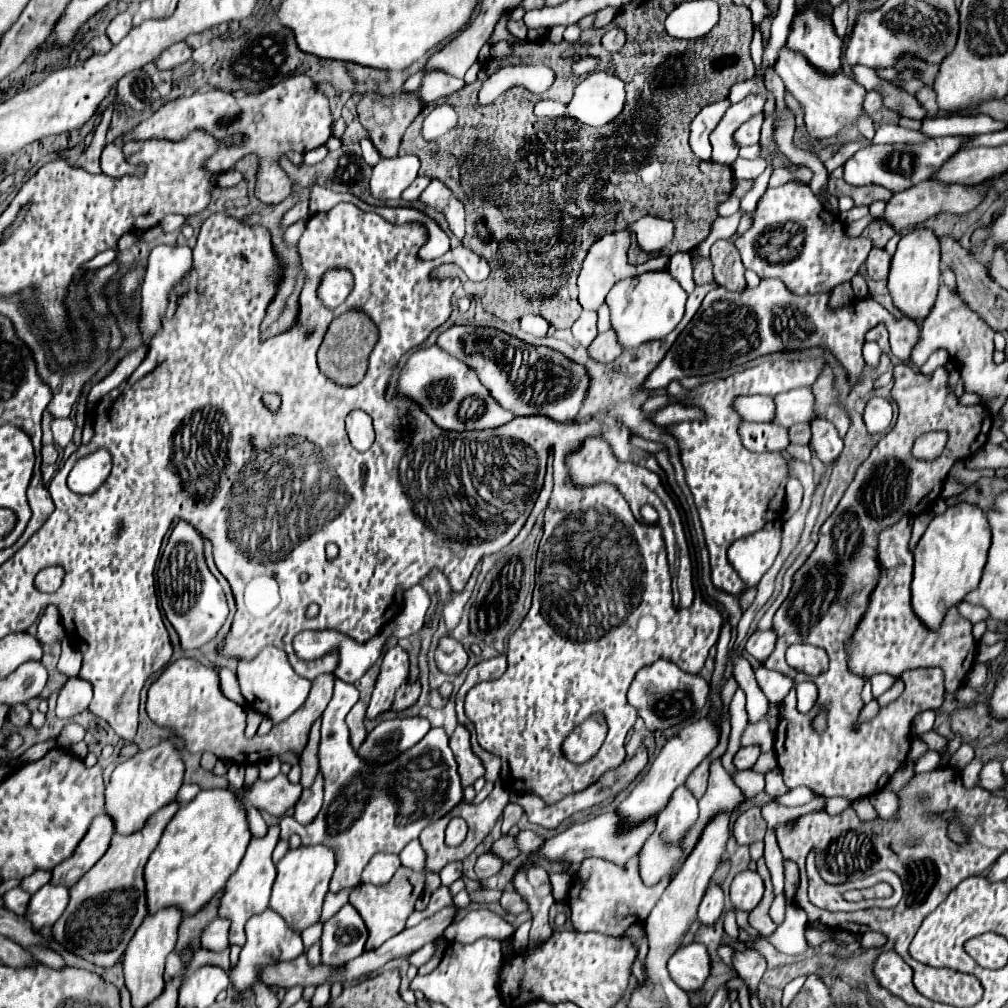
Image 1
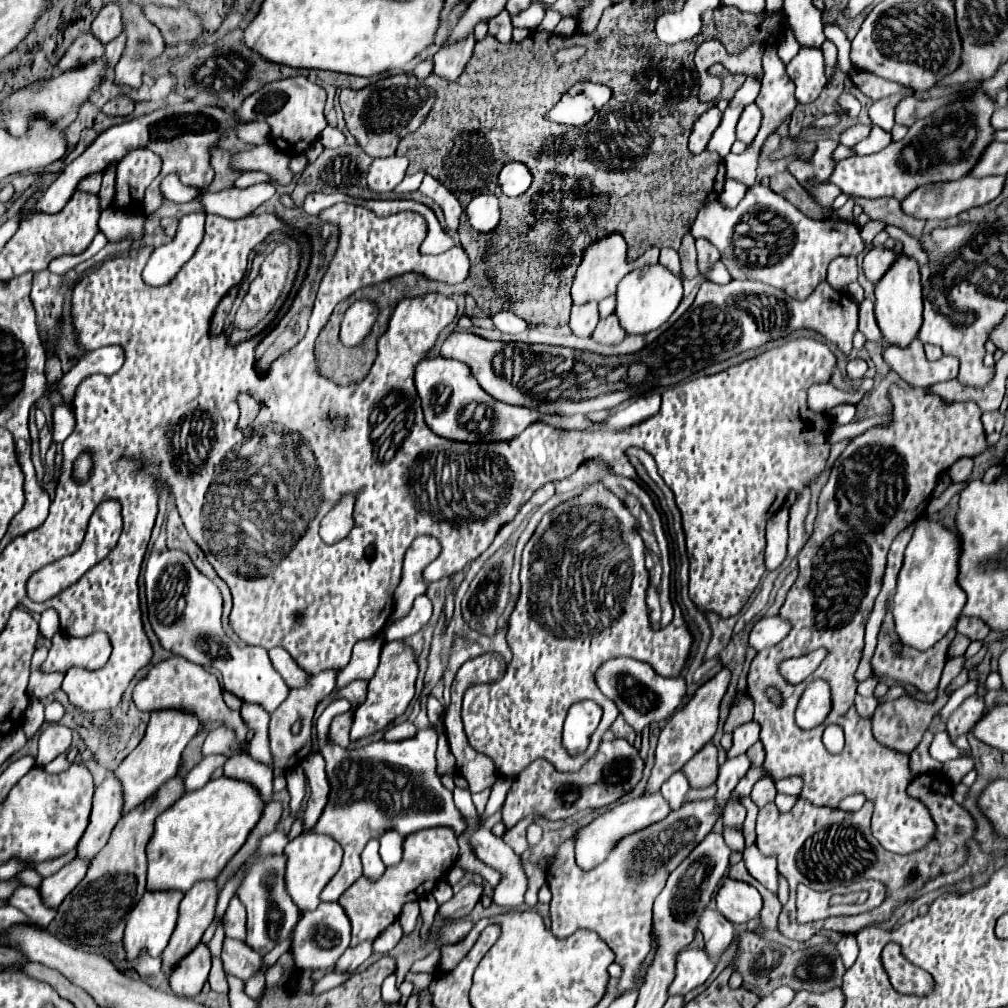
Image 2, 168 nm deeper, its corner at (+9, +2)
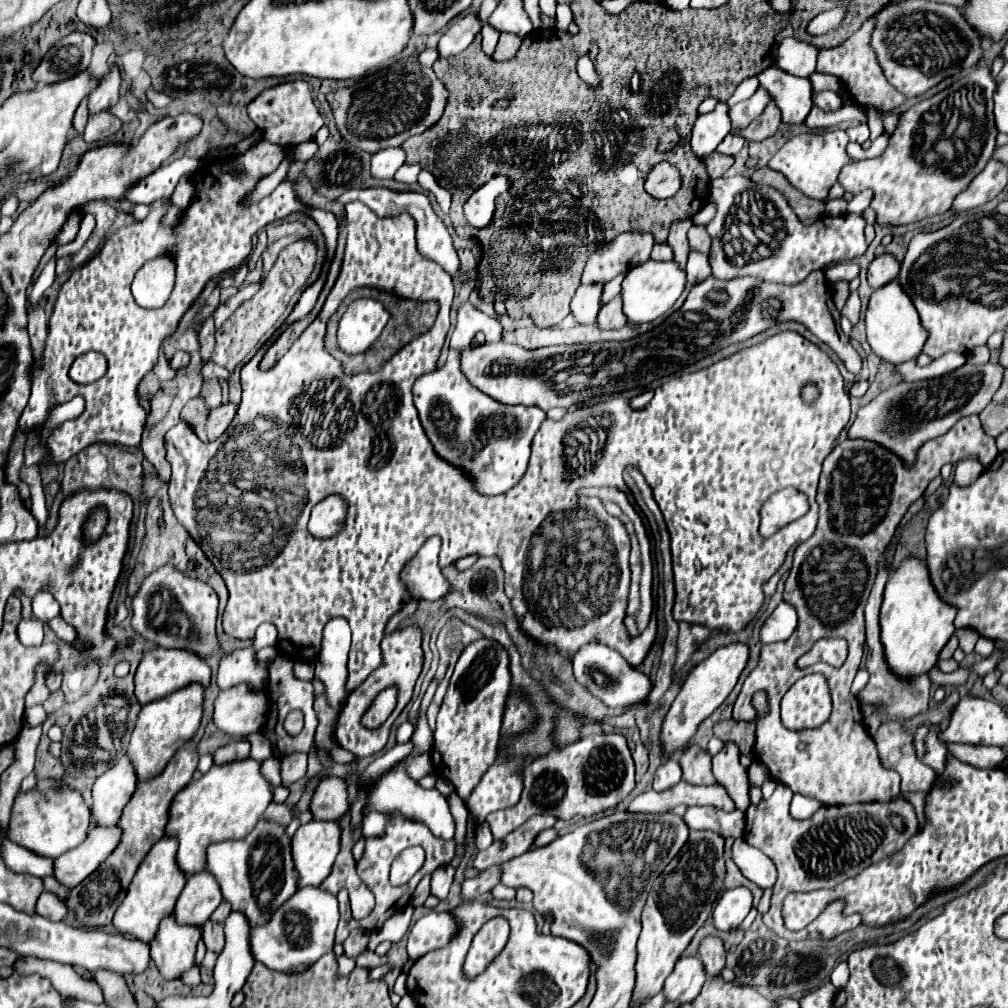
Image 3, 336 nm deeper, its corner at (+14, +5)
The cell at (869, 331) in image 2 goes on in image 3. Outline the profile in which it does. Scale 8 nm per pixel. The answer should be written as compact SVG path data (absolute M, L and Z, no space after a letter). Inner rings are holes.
M852 292L848 296L848 300L842 308L842 316L846 316L852 324L858 324L858 320L860 320L860 296L858 296L858 292Z

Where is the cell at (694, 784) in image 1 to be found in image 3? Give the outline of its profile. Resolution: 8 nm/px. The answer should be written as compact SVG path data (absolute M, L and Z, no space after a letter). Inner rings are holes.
M696 744L688 746L680 754L680 766L682 766L682 780L688 784L698 786L698 784L716 782L712 770L710 770L710 754Z

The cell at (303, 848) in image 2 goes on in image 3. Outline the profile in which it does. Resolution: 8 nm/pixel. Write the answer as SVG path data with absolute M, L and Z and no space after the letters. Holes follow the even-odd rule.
M312 820L292 836L294 870L298 872L298 888L320 886L330 874L340 850L340 828L336 822Z

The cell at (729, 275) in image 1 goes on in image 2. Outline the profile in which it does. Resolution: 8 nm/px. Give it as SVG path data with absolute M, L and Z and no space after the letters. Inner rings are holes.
M697 239L695 247L697 247L697 255L699 255L699 271L705 273L705 269L713 267L719 261L719 251L707 239Z

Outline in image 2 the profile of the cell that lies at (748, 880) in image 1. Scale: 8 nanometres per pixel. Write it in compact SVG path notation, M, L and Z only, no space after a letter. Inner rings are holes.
M733 879L723 881L715 901L717 911L725 915L733 925L743 925L755 919L763 907L763 899L755 887Z

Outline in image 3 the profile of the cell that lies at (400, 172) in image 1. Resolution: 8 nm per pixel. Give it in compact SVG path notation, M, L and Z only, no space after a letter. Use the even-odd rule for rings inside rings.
M386 148L372 156L372 176L382 178L394 178L396 170L404 164L404 150L402 148Z

